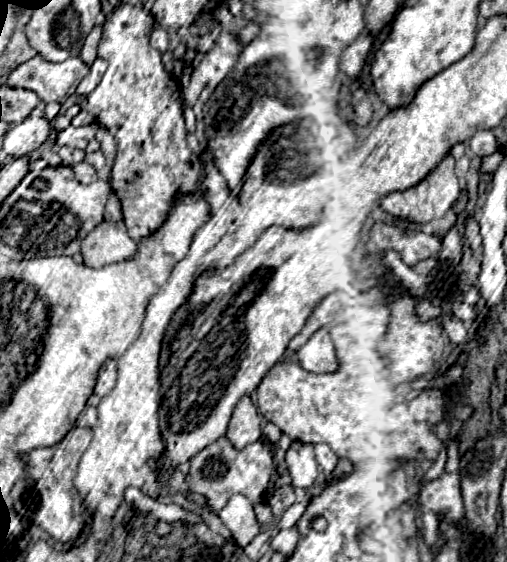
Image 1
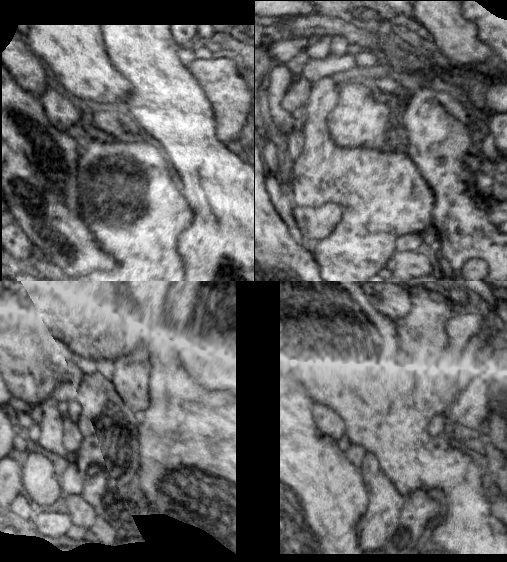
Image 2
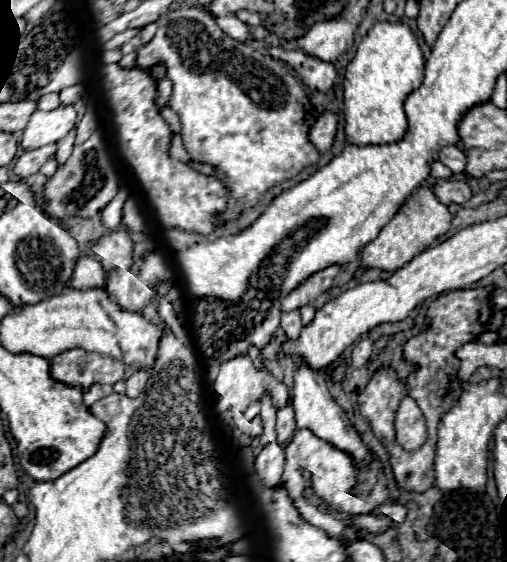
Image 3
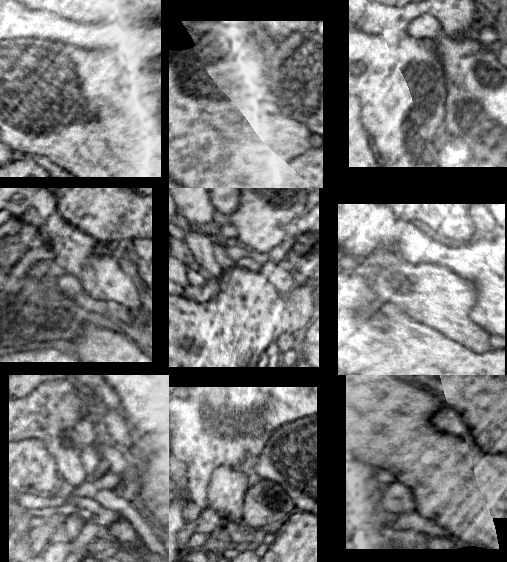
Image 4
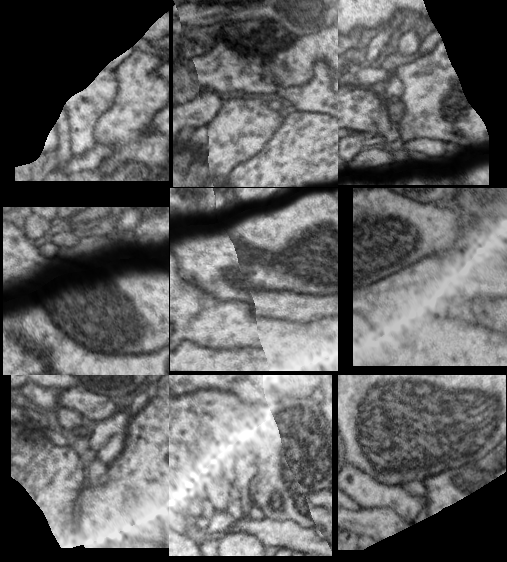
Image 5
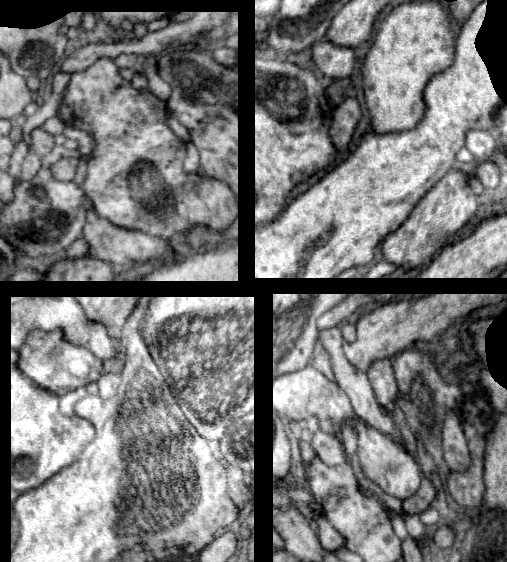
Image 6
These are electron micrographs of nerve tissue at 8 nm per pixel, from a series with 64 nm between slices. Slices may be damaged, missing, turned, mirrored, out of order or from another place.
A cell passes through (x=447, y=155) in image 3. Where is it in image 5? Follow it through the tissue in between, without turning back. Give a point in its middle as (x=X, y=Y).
(x=36, y=224)

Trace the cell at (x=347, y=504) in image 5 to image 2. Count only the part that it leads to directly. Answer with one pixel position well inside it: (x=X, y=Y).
(x=103, y=530)

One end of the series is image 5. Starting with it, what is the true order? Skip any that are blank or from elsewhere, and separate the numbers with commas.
5, 1, 2, 4, 6, 3

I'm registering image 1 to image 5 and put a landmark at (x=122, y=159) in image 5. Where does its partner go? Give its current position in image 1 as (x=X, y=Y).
(x=483, y=227)

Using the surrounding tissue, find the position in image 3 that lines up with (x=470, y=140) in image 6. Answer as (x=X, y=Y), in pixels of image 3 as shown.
(x=445, y=156)

